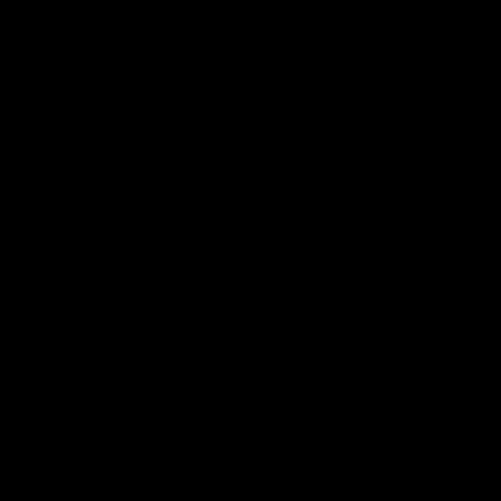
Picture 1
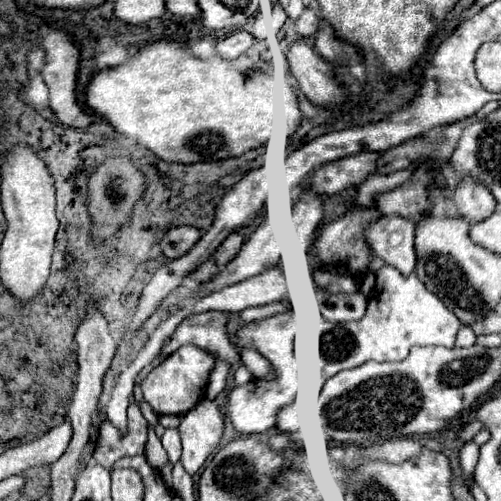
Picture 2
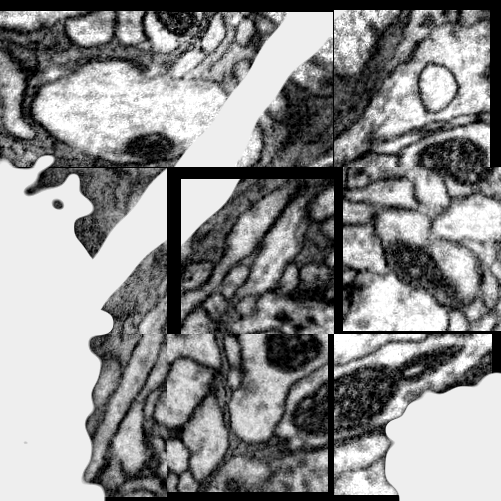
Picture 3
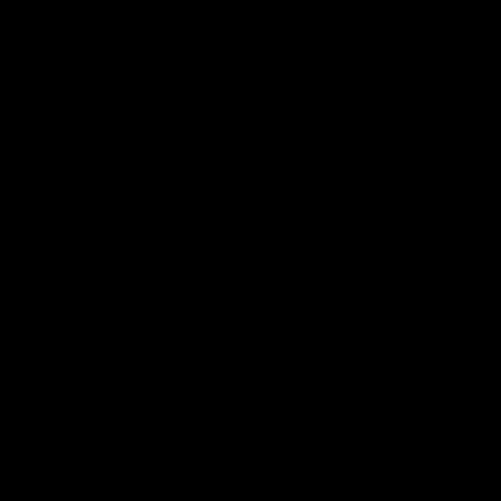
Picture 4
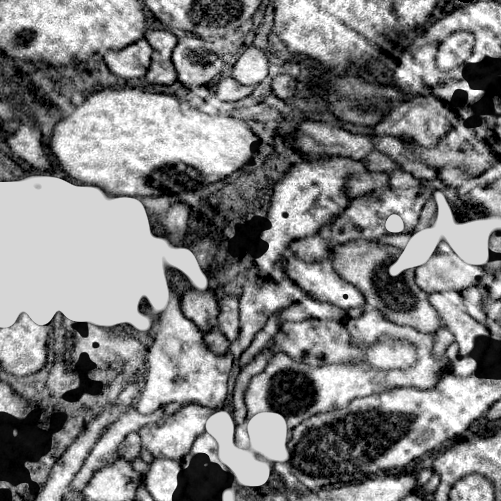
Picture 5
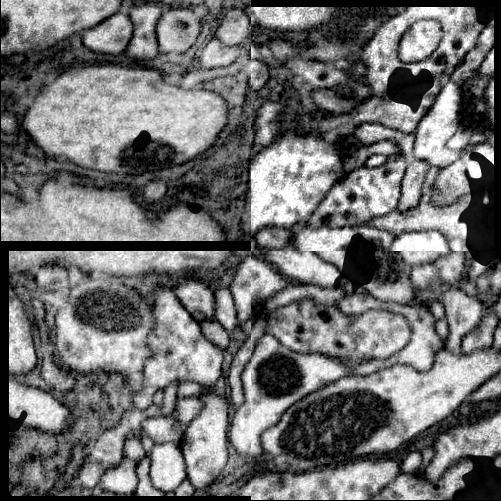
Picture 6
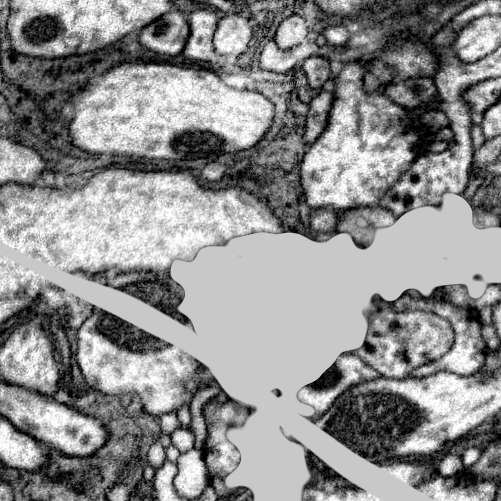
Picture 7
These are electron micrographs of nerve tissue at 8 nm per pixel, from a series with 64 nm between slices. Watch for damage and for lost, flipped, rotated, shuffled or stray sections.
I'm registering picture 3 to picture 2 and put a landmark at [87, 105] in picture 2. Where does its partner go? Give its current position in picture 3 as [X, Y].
[42, 120]

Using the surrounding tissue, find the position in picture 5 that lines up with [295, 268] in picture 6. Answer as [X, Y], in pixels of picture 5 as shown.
[312, 283]

